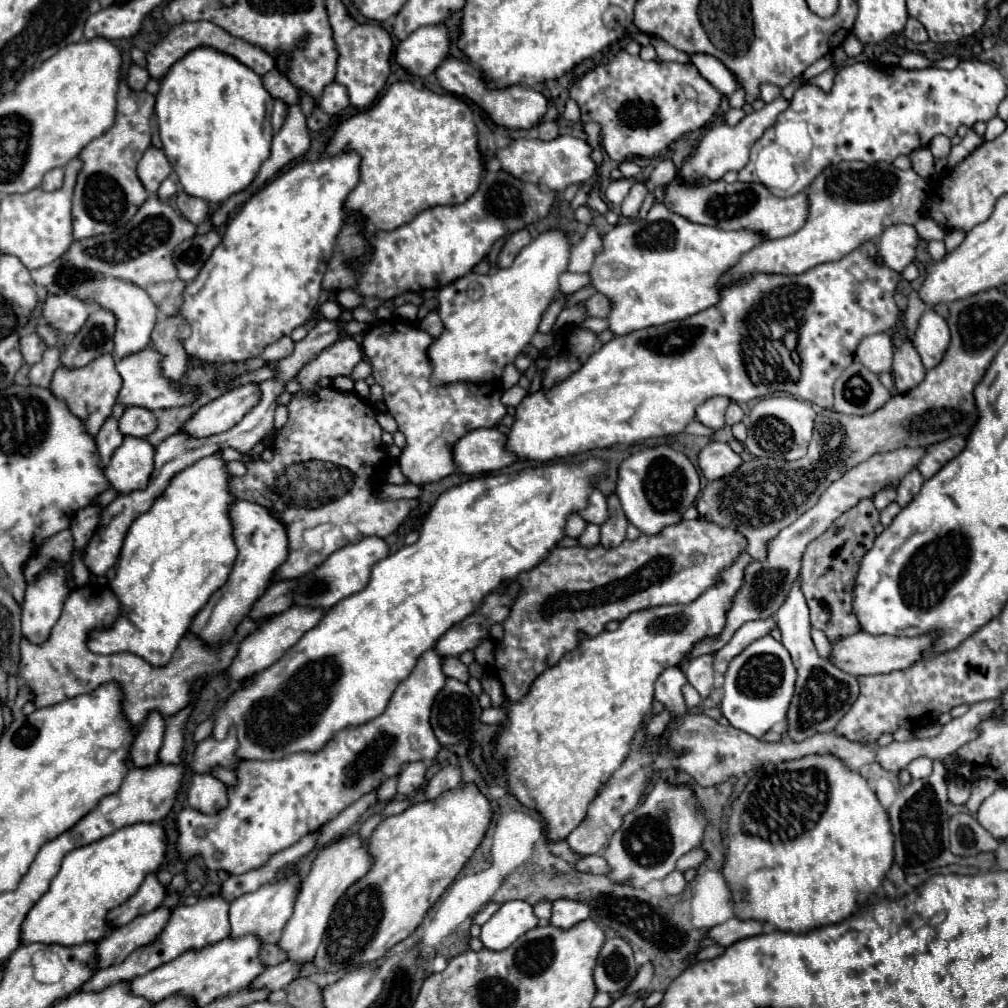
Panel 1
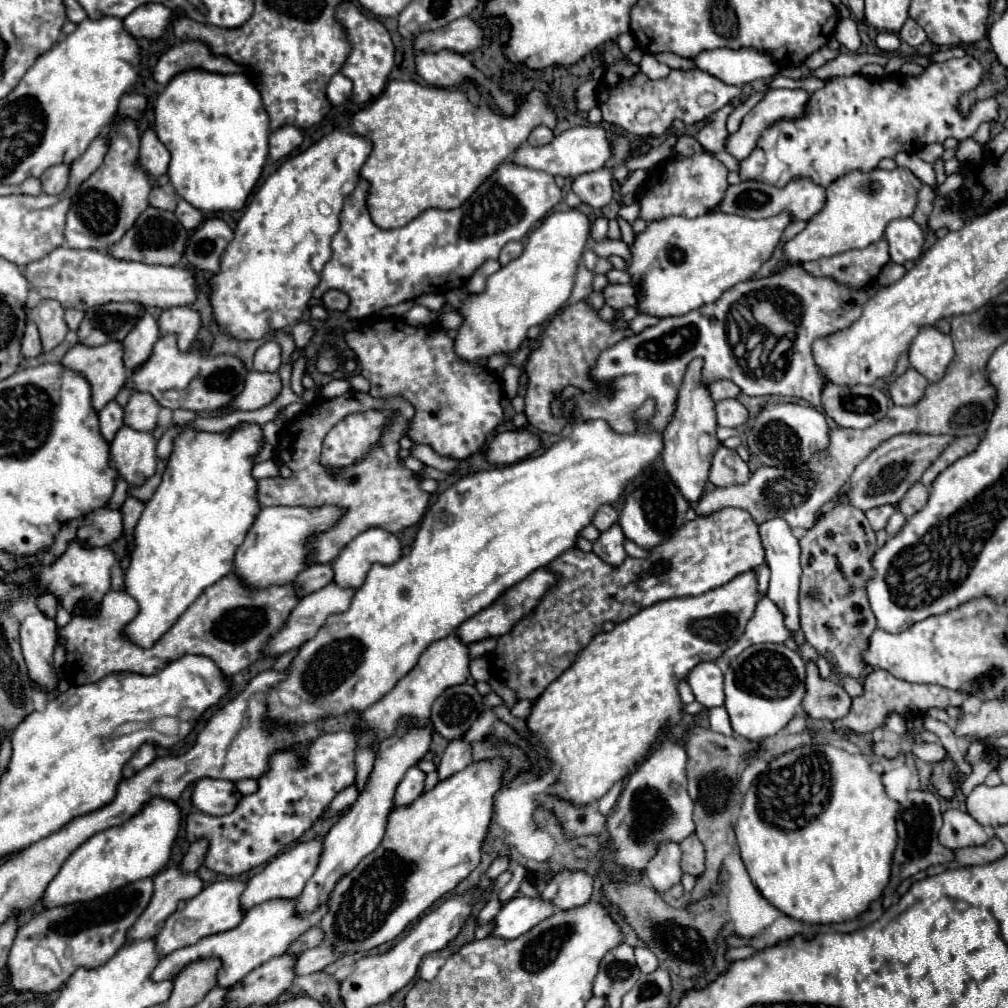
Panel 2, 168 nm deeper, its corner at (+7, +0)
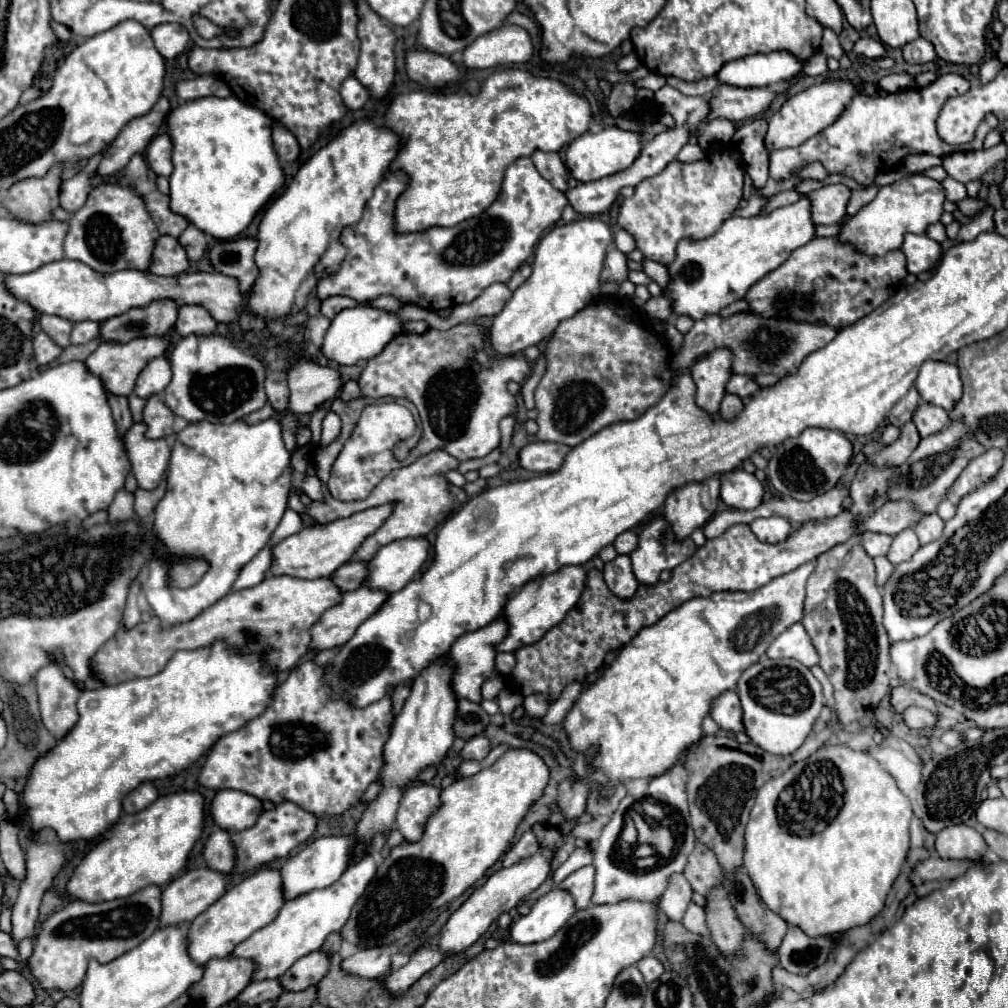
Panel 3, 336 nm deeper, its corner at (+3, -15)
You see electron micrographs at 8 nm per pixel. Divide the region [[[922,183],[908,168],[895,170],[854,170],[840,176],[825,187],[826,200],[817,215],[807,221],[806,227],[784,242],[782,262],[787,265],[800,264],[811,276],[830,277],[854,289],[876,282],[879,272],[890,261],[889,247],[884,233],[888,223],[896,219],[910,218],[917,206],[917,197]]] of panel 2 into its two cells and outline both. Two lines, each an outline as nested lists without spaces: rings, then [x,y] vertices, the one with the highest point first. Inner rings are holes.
[[[900,167],[895,170],[856,169],[840,176],[825,187],[826,200],[820,212],[807,221],[799,234],[784,242],[782,262],[801,265],[820,258],[832,258],[848,250],[866,248],[885,239],[888,223],[912,217],[922,183],[908,168]]]
[[[886,239],[869,244],[866,248],[848,250],[832,258],[820,258],[801,264],[811,276],[830,277],[854,289],[876,282],[879,272],[890,261]]]

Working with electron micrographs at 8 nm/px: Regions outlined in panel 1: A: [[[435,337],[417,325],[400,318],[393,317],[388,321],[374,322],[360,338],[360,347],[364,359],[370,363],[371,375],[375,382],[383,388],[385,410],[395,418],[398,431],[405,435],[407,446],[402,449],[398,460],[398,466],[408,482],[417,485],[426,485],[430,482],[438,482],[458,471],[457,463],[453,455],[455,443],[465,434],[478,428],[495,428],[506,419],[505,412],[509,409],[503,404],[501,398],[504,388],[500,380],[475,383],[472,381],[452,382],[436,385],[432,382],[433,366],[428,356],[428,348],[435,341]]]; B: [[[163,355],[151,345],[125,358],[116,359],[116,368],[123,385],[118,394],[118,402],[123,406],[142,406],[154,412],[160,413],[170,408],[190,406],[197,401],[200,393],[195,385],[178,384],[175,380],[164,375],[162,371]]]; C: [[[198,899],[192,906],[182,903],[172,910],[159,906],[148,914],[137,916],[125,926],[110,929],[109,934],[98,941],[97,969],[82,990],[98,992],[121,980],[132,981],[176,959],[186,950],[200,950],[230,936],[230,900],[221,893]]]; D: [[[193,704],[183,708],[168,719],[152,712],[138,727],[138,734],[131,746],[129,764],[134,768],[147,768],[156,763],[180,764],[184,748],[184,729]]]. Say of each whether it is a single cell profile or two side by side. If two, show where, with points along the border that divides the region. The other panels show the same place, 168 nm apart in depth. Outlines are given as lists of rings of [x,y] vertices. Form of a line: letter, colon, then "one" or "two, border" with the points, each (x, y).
A: one
B: one
C: two, border (172, 910), (164, 928), (152, 942), (135, 949), (116, 964), (97, 969)
D: two, border (166, 719), (162, 743), (157, 756), (158, 762)

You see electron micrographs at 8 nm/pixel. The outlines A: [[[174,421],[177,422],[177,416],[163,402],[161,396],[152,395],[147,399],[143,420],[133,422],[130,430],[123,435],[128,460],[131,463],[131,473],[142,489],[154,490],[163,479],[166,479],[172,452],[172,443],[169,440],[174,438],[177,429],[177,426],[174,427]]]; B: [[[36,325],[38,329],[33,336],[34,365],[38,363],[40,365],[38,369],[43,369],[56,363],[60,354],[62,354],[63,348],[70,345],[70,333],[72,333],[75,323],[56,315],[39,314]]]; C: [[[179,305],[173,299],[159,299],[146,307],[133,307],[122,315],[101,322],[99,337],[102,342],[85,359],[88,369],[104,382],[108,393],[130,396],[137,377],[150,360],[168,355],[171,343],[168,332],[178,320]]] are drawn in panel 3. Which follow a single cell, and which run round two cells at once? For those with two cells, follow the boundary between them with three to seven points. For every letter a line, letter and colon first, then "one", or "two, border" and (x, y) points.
A: two, border (143, 420), (146, 425), (145, 434), (149, 438), (165, 437), (168, 440)
B: two, border (38, 329), (43, 330), (59, 346), (63, 347)
C: two, border (167, 334), (132, 338), (125, 342), (102, 341)

